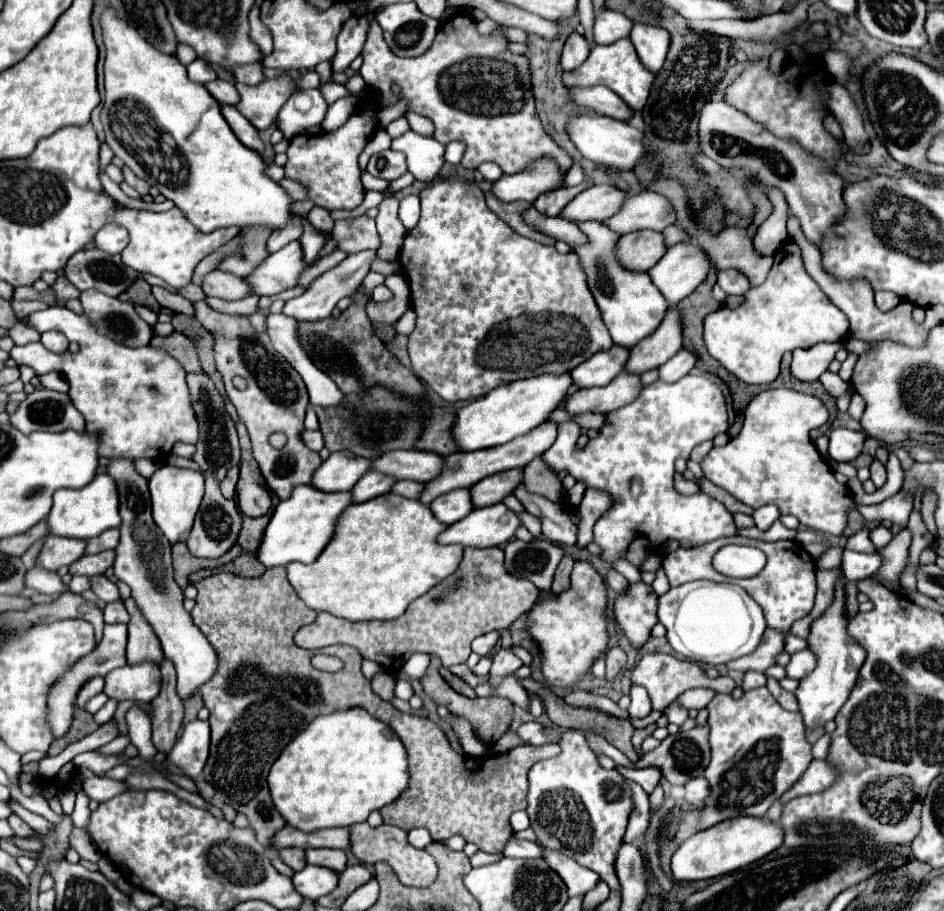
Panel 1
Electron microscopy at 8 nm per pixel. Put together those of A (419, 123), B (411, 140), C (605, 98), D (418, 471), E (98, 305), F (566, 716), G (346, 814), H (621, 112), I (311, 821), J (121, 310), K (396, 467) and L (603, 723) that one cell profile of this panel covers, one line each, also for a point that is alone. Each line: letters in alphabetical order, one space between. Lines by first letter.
A
B
C H
D K
E J
F L
G I

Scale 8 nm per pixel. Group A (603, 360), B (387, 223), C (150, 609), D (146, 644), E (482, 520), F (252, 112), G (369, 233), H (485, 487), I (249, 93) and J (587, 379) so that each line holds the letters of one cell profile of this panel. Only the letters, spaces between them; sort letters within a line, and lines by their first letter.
A J
B
C
D
E
F I
G
H

